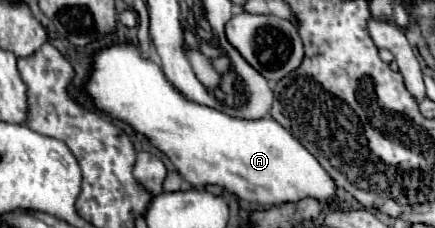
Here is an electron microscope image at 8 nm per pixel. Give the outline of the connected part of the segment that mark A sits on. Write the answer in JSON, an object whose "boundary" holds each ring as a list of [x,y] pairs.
{"boundary":[[[116,43],[94,51],[90,77],[84,89],[98,111],[118,121],[124,121],[136,133],[144,135],[174,163],[176,171],[192,185],[218,185],[228,193],[240,197],[242,201],[256,205],[278,205],[286,201],[298,201],[302,197],[316,197],[320,201],[328,201],[336,191],[334,181],[328,177],[322,165],[304,149],[298,139],[292,137],[290,131],[286,131],[270,115],[260,117],[258,121],[246,121],[186,99],[166,79],[162,69],[152,59],[142,57],[140,47],[134,43]]]}

